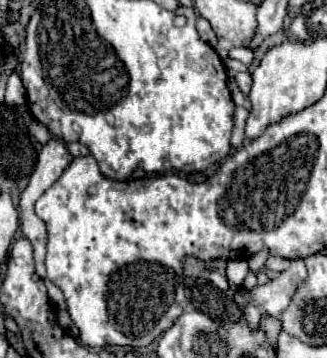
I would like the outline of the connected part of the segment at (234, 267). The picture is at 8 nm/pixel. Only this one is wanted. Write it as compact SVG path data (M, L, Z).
M231 260L231 262L227 262L227 280L229 280L231 286L241 286L247 272L249 272L247 260Z

